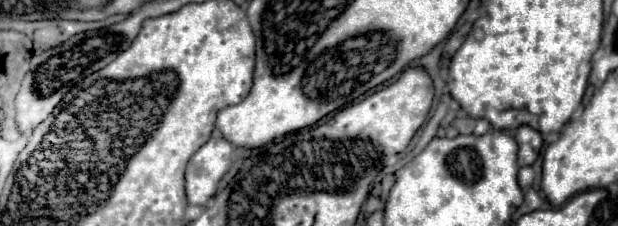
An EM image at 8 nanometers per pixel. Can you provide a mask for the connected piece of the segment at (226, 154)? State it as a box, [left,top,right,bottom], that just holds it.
[186,134,234,206]

